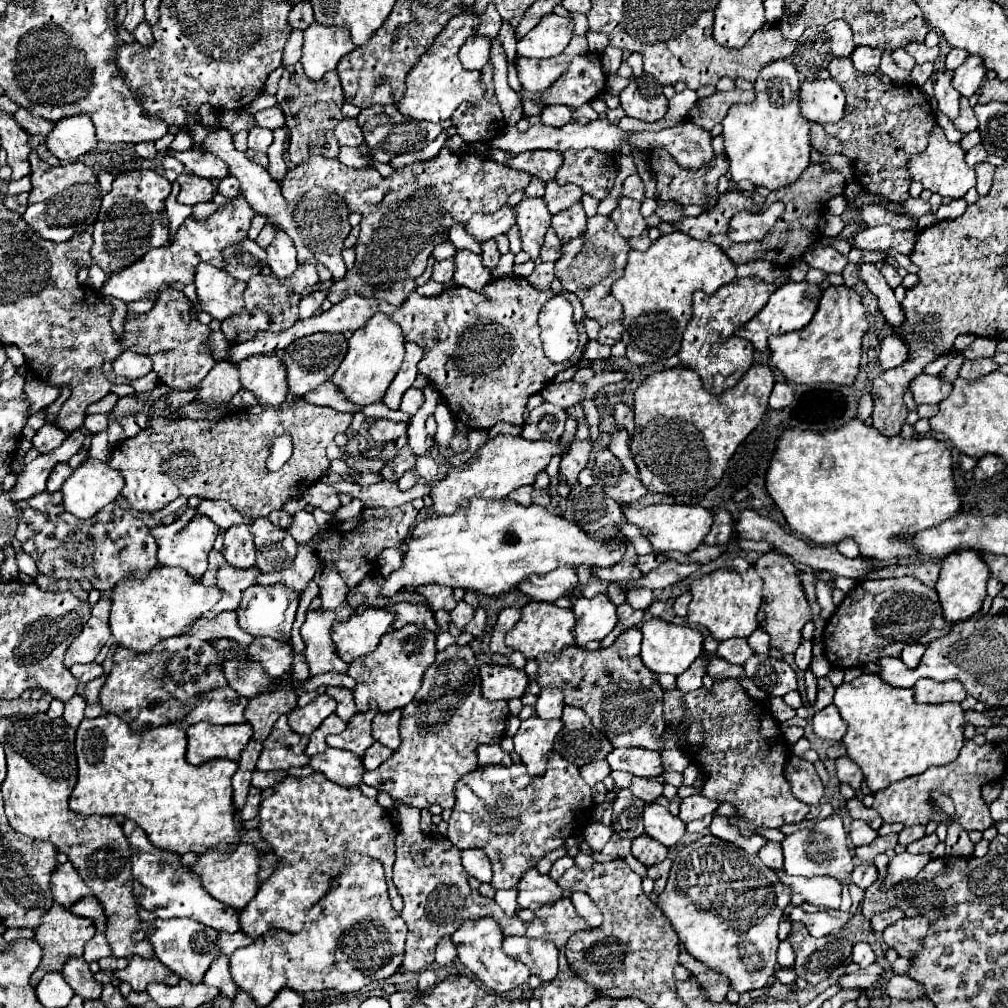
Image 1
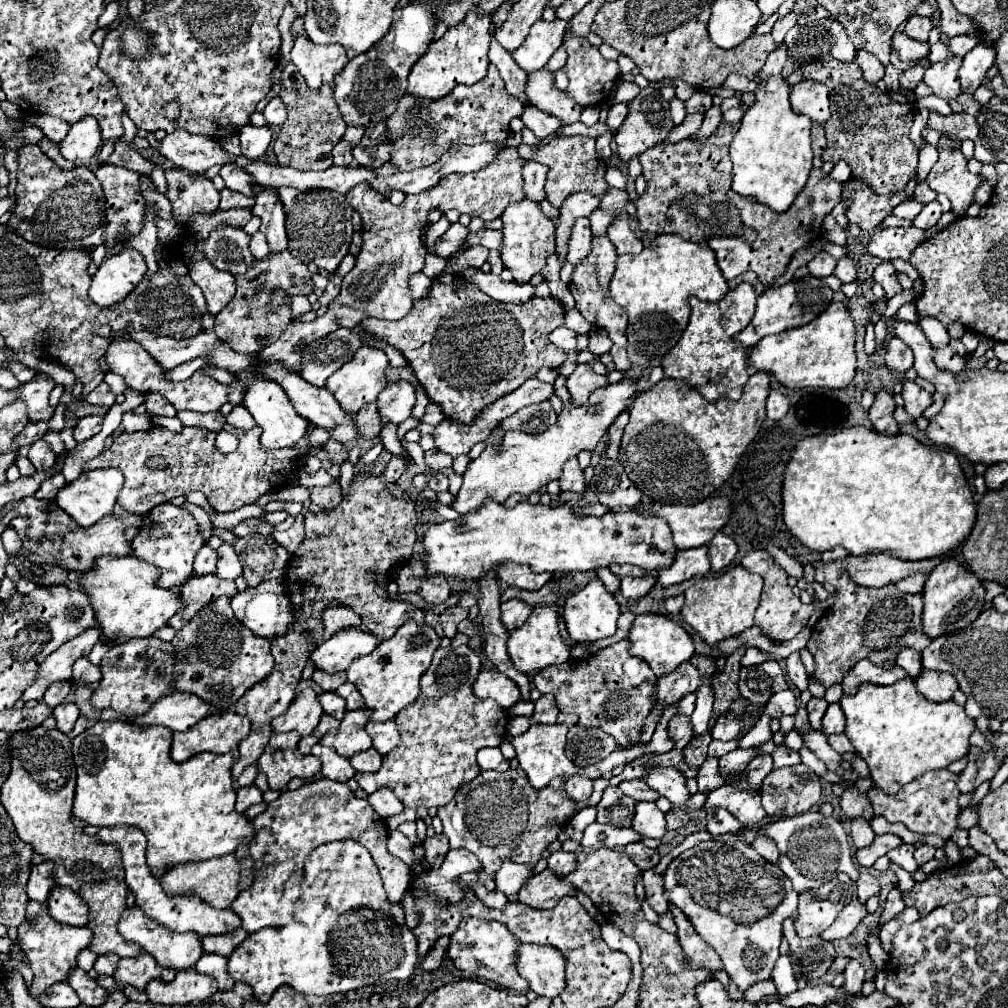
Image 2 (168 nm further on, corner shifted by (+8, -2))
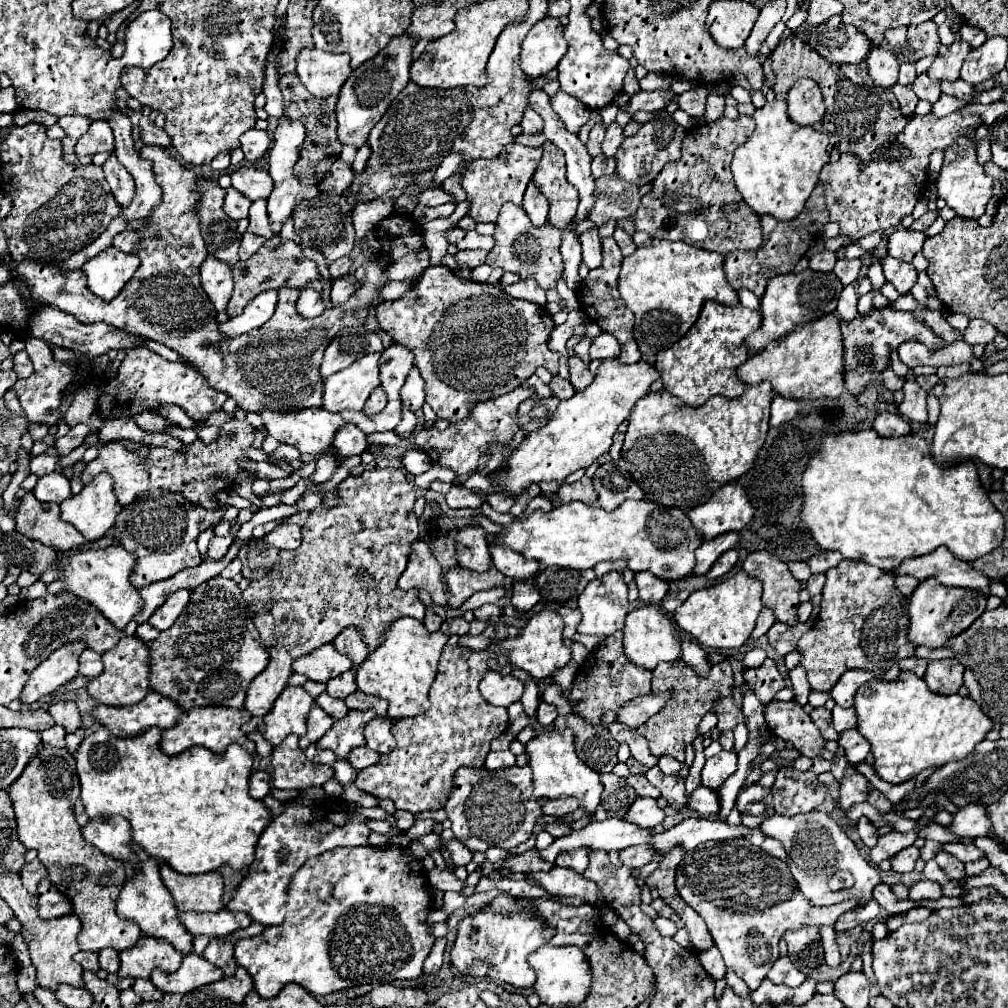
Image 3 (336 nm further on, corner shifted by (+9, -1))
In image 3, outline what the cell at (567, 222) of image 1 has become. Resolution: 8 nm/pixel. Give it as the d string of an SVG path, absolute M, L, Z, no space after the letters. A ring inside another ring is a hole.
M590 229L586 233L580 235L580 243L582 243L582 261L590 267L596 269L602 265L602 239L598 237L596 229Z

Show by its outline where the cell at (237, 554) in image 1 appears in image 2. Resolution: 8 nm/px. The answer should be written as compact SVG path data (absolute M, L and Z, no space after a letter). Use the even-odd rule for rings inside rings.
M223 542L217 548L217 554L219 554L219 562L217 562L217 576L219 578L235 580L237 576L241 576L241 562L239 562L239 556L235 554L233 544Z

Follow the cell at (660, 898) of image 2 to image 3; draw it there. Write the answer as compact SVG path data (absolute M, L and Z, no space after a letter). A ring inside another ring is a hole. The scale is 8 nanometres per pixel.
M656 899L656 901L652 901L652 907L658 911L658 915L660 917L666 917L666 919L670 919L670 921L674 921L678 927L684 927L684 921L662 901L662 899Z

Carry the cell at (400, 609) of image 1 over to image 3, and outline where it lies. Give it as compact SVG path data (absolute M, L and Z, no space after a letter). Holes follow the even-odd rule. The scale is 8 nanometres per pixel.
M394 467L365 470L360 477L350 475L344 479L336 487L336 493L340 499L334 507L320 505L310 513L306 525L302 527L302 545L296 551L282 551L278 565L274 565L270 575L254 579L248 589L242 591L242 597L252 613L252 621L260 631L260 641L270 653L268 667L248 685L244 707L252 713L252 719L242 725L244 733L256 729L262 717L272 709L292 675L292 663L312 649L330 643L338 633L342 633L342 629L356 627L362 633L368 649L374 651L378 645L382 645L386 631L396 619L406 615L418 621L424 619L426 607L418 597L418 590L406 592L398 589L398 577L406 569L408 553L412 549L410 545L418 539L418 517L414 515L416 493L406 475Z

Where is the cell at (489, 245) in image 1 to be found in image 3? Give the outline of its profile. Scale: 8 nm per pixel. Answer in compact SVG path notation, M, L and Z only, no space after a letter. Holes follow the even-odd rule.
M476 249L476 251L458 251L454 257L460 263L460 267L474 269L474 267L478 267L486 261L486 255L488 255L488 251L478 251Z

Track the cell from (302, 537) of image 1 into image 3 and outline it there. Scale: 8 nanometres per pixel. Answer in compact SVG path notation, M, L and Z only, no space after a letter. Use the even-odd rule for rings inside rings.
M286 523L286 525L280 525L276 527L272 533L268 533L264 537L264 541L276 549L286 549L286 551L292 551L300 545L302 541L302 531L298 525L292 525L292 523Z

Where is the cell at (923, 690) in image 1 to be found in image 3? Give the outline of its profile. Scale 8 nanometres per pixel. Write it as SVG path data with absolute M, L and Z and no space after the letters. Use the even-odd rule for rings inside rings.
M938 659L938 661L928 661L928 669L924 675L924 681L928 683L934 693L940 695L952 695L958 693L962 687L962 675L964 667L956 659Z

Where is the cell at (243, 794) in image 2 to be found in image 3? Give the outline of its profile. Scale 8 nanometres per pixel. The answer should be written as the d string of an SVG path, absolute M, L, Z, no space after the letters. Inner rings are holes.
M254 771L250 777L250 795L264 799L270 793L270 775L266 771Z

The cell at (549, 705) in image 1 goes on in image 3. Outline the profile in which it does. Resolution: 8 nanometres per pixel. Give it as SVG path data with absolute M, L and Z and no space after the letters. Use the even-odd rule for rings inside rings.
M540 703L540 707L538 707L538 723L540 725L544 725L544 727L548 727L554 719L558 717L558 711L556 711L556 707L554 705L548 705L548 703Z

